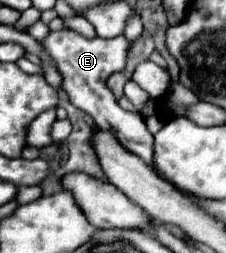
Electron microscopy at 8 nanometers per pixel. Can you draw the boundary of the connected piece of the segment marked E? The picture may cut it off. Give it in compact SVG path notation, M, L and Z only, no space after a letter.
M61 30L61 32L49 32L49 36L43 40L43 46L49 50L53 60L57 62L57 70L63 76L63 86L61 88L67 92L71 104L85 110L95 120L95 124L103 132L113 134L117 138L117 142L127 152L139 156L145 164L155 168L155 162L153 162L153 154L155 154L153 136L145 128L145 120L135 112L123 110L117 104L117 98L113 96L113 92L105 84L109 74L125 68L127 48L129 48L127 38L117 36L117 38L111 38L111 40L103 40L103 38L87 40L81 34L77 34L75 30Z

